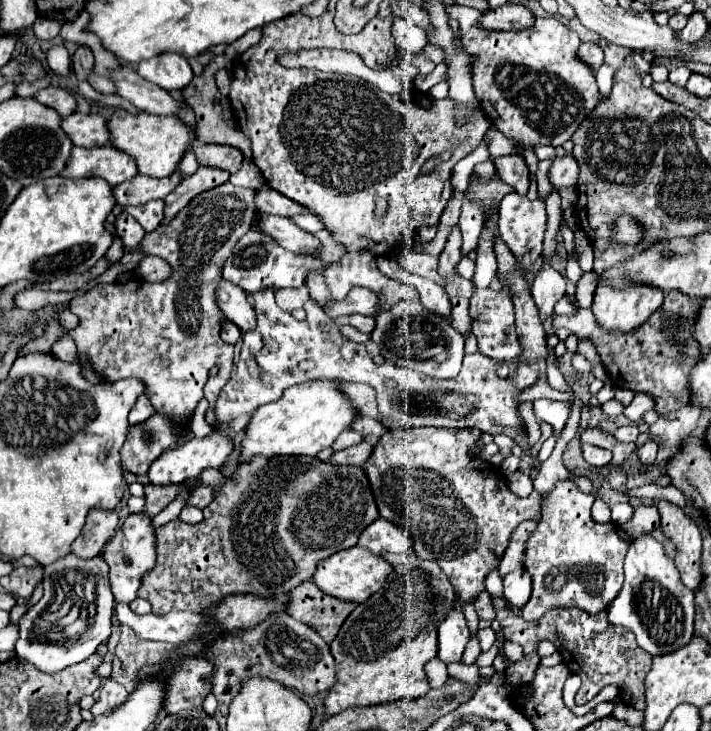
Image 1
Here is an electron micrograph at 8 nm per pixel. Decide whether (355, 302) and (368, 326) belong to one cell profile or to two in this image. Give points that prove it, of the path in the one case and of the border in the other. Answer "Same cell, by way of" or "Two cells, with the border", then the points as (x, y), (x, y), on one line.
Two cells, with the border (335, 320), (339, 319), (341, 316), (355, 314), (375, 316)

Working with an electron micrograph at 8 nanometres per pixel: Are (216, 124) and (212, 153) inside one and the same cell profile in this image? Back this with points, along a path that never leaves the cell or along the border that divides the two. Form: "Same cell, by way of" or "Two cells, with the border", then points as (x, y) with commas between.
Two cells, with the border (197, 143), (213, 143), (234, 146), (235, 148), (239, 148), (239, 150), (242, 152), (242, 155), (244, 156), (244, 159)

